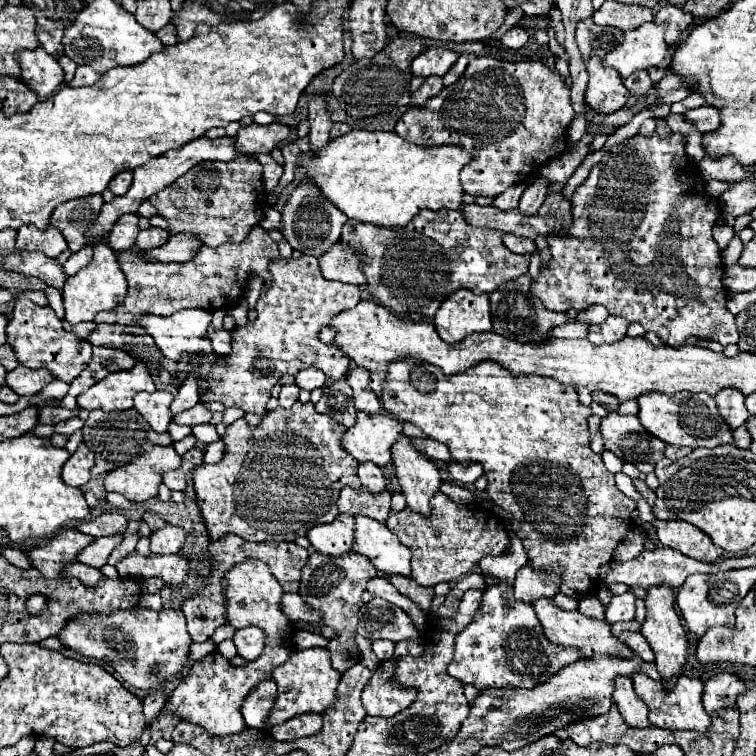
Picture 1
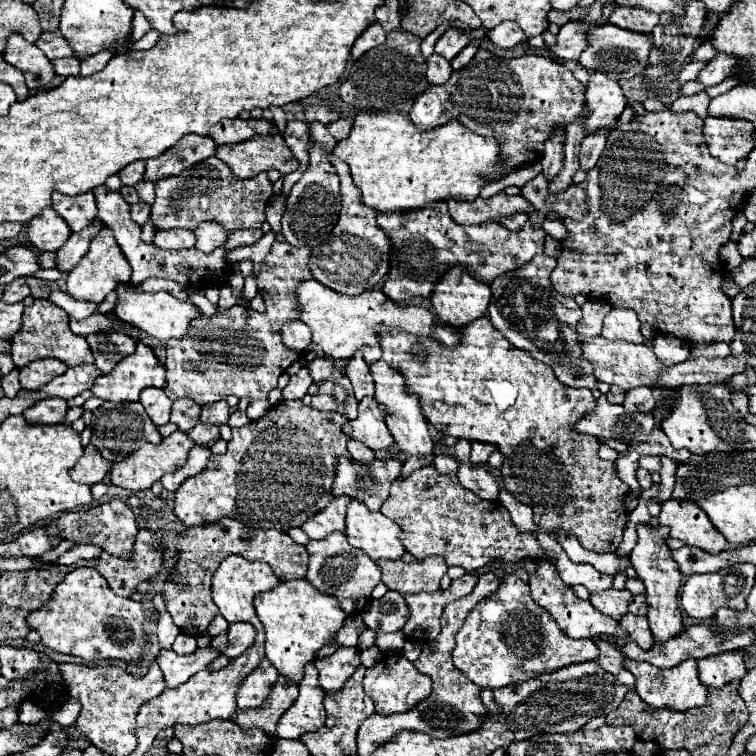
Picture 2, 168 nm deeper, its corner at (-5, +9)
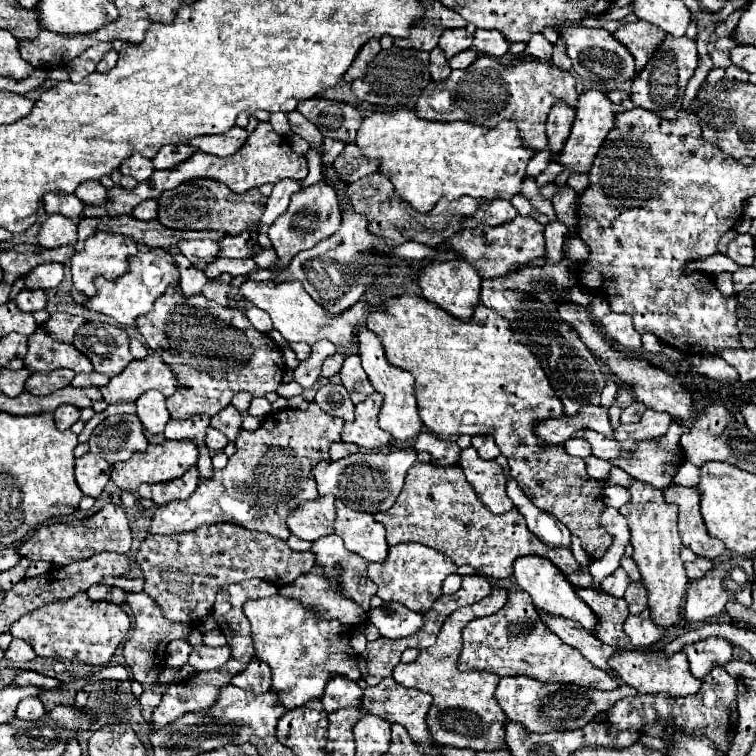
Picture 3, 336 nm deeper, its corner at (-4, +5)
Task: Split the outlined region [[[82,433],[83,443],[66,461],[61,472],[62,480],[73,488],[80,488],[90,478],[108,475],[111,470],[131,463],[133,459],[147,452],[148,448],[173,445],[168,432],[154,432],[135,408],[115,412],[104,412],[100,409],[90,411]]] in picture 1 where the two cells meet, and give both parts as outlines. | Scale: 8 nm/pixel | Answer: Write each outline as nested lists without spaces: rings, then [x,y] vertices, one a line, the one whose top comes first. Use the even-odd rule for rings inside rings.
[[[135,408],[115,412],[104,412],[100,409],[90,411],[82,433],[84,445],[95,457],[94,466],[91,468],[91,478],[108,475],[111,470],[131,463],[133,459],[147,452],[148,448],[173,445],[168,432],[154,432]]]
[[[84,443],[66,461],[62,468],[61,478],[68,486],[80,488],[91,478],[91,468],[94,466],[95,457]]]

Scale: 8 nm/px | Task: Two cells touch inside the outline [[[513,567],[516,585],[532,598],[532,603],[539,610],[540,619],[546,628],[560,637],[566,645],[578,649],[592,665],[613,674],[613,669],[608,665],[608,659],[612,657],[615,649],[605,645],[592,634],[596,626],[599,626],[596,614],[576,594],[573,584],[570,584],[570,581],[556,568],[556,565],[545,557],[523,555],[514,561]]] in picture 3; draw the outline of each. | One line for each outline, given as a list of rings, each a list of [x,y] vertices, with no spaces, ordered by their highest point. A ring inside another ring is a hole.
[[[523,555],[514,561],[513,567],[513,577],[516,579],[516,585],[518,585],[521,591],[528,593],[537,610],[552,616],[572,619],[572,621],[576,621],[582,625],[584,630],[591,633],[596,629],[596,626],[599,626],[596,614],[576,594],[573,584],[570,584],[566,576],[548,559],[539,557],[538,555]]]
[[[539,611],[539,614],[546,628],[560,637],[566,645],[578,649],[595,667],[599,667],[599,669],[610,674],[614,673],[613,669],[608,665],[608,659],[615,652],[614,648],[602,643],[591,632],[584,630],[582,625],[572,621],[572,619],[552,616],[543,611]]]

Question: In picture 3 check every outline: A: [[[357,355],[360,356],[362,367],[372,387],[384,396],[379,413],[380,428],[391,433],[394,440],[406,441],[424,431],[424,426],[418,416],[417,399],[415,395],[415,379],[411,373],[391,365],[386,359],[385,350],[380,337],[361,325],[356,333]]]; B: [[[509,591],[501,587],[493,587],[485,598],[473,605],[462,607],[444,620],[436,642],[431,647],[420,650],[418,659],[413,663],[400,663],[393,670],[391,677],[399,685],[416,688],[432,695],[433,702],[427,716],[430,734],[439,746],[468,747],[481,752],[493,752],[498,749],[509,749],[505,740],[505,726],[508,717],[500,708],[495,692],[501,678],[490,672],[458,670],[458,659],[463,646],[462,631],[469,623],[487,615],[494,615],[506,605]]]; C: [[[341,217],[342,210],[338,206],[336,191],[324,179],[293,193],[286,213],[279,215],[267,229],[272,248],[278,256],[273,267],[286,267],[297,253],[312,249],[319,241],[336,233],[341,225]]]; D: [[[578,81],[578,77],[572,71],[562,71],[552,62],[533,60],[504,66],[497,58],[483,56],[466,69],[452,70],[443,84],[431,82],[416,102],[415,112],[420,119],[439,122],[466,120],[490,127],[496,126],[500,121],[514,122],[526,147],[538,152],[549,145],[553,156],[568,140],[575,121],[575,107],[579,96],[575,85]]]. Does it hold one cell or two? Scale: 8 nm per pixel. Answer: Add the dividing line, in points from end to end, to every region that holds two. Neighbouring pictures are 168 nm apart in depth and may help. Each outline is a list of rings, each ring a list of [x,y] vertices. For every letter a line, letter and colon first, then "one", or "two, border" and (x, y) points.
A: one
B: one
C: one
D: two, border (574, 108), (566, 101), (559, 101), (550, 109), (544, 126), (549, 144)

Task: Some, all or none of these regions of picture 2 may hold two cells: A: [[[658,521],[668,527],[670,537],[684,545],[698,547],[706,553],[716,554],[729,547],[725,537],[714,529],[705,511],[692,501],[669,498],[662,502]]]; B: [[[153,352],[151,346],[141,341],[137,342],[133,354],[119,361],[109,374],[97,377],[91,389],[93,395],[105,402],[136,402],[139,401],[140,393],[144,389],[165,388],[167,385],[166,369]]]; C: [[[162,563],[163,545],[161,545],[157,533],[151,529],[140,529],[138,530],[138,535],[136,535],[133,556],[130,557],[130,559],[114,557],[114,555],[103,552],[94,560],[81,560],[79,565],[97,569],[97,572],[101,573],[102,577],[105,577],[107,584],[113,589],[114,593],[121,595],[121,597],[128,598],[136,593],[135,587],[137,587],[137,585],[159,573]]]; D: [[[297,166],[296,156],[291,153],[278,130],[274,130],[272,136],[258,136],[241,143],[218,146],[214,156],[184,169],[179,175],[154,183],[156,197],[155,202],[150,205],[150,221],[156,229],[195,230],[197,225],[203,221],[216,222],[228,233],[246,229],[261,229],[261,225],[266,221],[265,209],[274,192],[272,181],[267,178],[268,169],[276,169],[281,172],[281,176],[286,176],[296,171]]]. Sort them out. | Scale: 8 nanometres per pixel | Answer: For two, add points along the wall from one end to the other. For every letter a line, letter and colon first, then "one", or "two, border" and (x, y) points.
A: one
B: one
C: one
D: two, border (214, 155), (222, 160), (239, 179), (247, 179), (262, 171), (266, 172)

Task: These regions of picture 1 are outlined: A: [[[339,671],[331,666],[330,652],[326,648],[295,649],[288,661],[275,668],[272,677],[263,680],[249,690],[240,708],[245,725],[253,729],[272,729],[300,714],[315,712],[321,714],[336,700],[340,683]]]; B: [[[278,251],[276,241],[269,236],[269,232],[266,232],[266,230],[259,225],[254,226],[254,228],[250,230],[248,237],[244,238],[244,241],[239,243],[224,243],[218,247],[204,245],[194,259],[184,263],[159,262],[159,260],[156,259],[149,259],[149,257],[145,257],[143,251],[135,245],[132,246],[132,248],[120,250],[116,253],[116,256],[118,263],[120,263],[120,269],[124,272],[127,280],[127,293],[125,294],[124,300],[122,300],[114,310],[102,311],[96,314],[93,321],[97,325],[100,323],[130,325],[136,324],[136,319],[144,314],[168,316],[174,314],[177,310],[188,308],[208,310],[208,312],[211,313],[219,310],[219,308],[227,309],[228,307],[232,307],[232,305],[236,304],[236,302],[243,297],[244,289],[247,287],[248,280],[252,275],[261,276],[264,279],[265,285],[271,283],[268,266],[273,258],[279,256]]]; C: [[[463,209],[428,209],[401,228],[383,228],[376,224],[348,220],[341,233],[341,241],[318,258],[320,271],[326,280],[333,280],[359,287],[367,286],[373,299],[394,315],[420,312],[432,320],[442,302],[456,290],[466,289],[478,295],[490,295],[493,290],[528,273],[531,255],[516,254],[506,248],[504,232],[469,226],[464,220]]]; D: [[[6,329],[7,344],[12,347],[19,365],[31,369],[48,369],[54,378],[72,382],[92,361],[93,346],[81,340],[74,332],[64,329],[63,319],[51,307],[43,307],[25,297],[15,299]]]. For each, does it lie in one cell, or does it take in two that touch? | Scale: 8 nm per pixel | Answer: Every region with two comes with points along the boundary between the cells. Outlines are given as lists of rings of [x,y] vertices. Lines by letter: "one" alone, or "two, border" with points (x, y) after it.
A: two, border (271, 678), (275, 681), (276, 693), (272, 707), (264, 717), (264, 725), (266, 727)
B: one
C: two, border (340, 242), (359, 250), (364, 255), (362, 270), (366, 279), (366, 285)
D: one

